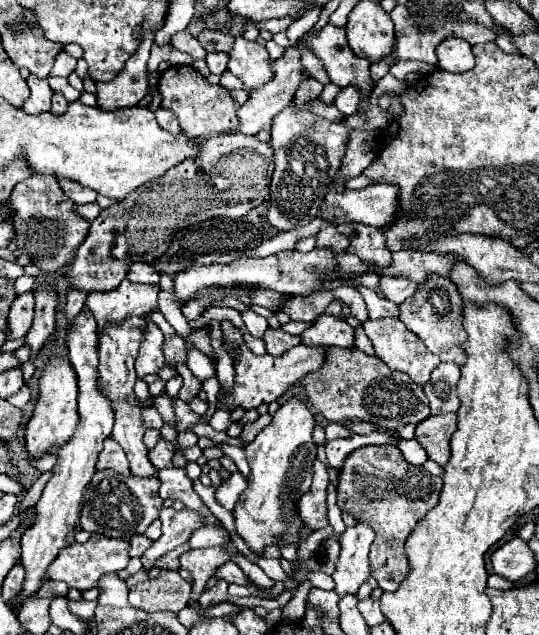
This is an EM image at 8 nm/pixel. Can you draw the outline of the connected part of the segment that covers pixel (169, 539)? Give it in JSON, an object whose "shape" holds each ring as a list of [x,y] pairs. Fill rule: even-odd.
{"shape":[[[164,507],[160,511],[160,521],[162,521],[162,537],[158,541],[154,541],[148,551],[144,551],[144,555],[140,557],[144,571],[150,571],[154,567],[154,561],[158,561],[164,553],[176,549],[178,545],[186,543],[190,533],[198,527],[202,527],[200,515],[184,509],[176,515],[172,515],[172,507]]]}

